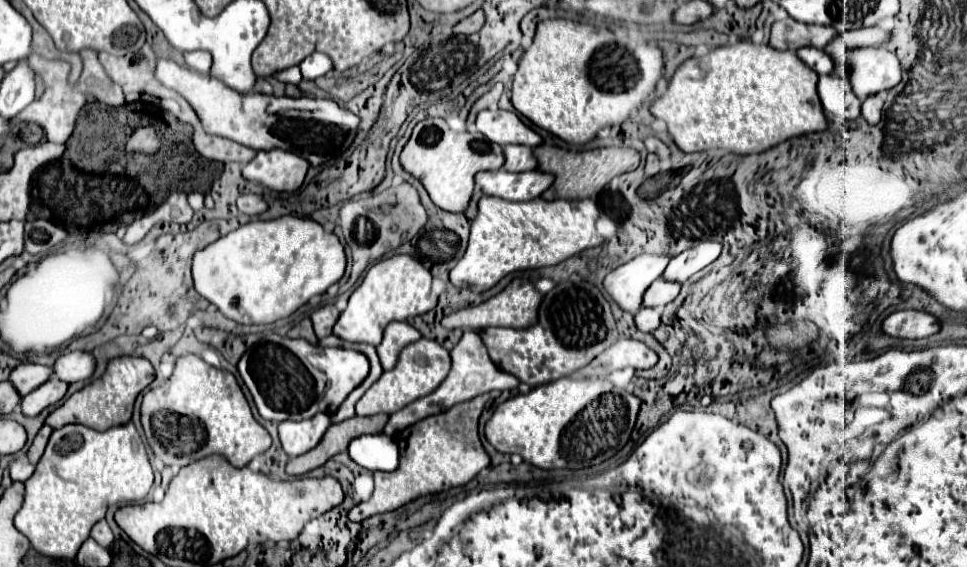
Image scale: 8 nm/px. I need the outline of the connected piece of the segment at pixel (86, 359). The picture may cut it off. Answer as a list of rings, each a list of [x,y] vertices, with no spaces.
[[[70,351],[58,357],[54,363],[54,375],[60,381],[74,383],[74,381],[84,381],[92,377],[96,369],[96,359],[88,351]]]

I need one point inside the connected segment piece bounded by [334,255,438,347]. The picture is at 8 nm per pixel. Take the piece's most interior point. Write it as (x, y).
(395, 289)

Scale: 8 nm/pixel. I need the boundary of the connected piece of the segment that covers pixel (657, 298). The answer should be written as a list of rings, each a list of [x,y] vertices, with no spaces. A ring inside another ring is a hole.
[[[656,279],[652,287],[644,293],[642,307],[666,307],[670,301],[674,301],[680,293],[680,283],[668,283],[664,279]]]

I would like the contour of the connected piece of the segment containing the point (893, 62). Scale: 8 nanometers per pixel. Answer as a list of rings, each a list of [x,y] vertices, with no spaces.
[[[832,39],[832,43],[828,43],[828,47],[824,47],[824,51],[828,51],[828,55],[834,57],[836,73],[850,79],[850,83],[852,83],[852,87],[854,87],[854,91],[860,99],[864,99],[868,95],[874,95],[874,93],[880,93],[884,89],[892,89],[902,79],[902,69],[900,69],[898,57],[884,47],[848,49],[842,39]]]

